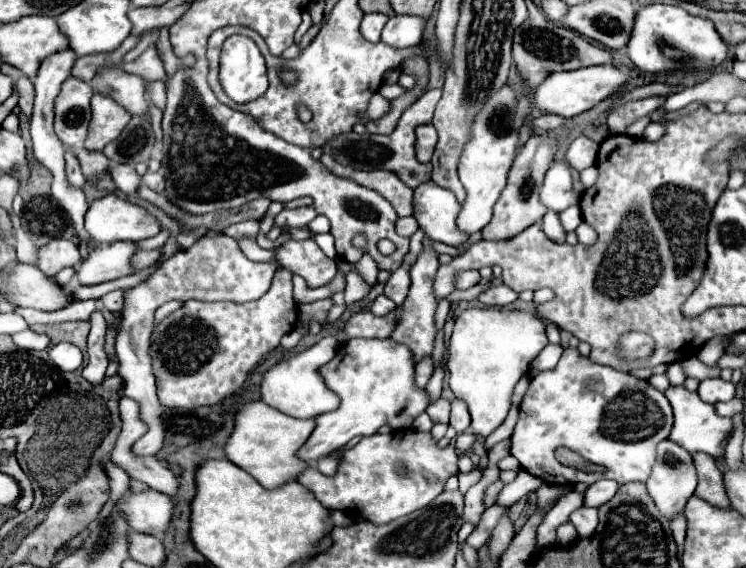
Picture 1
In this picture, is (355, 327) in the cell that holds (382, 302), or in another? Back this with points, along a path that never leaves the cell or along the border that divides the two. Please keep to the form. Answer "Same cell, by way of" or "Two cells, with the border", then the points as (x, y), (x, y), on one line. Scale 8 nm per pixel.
Two cells, with the border (367, 310), (378, 317), (383, 317), (394, 312), (397, 306)

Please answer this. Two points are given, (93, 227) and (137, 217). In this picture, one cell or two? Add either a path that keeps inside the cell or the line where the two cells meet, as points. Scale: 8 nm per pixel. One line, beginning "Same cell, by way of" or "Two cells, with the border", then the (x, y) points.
Same cell, by way of (112, 219)

